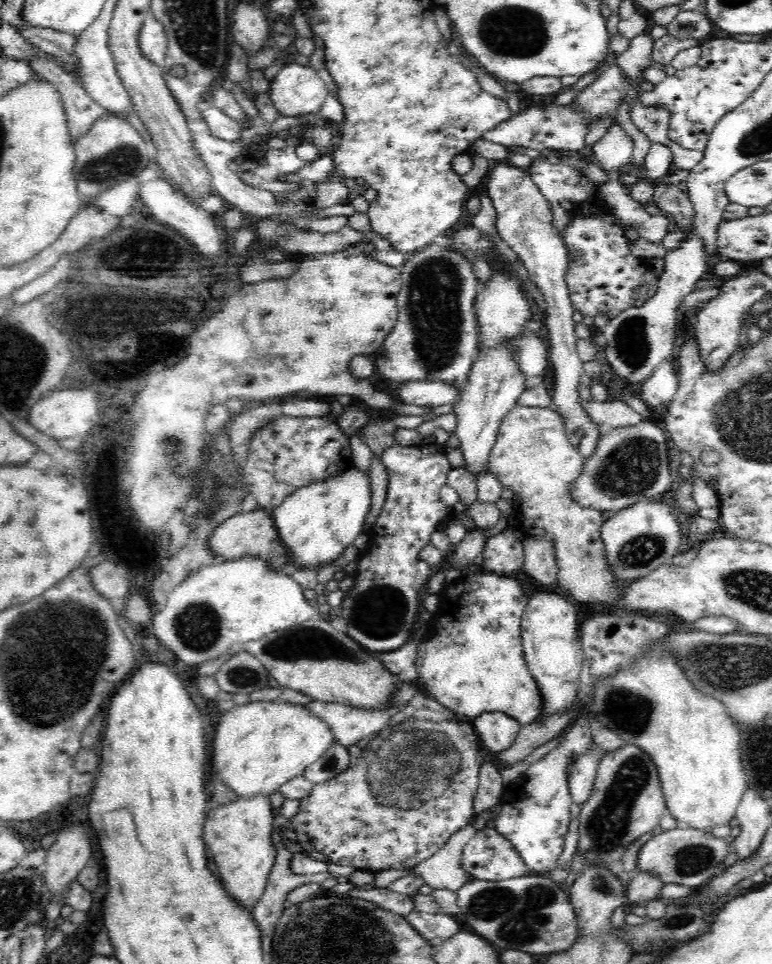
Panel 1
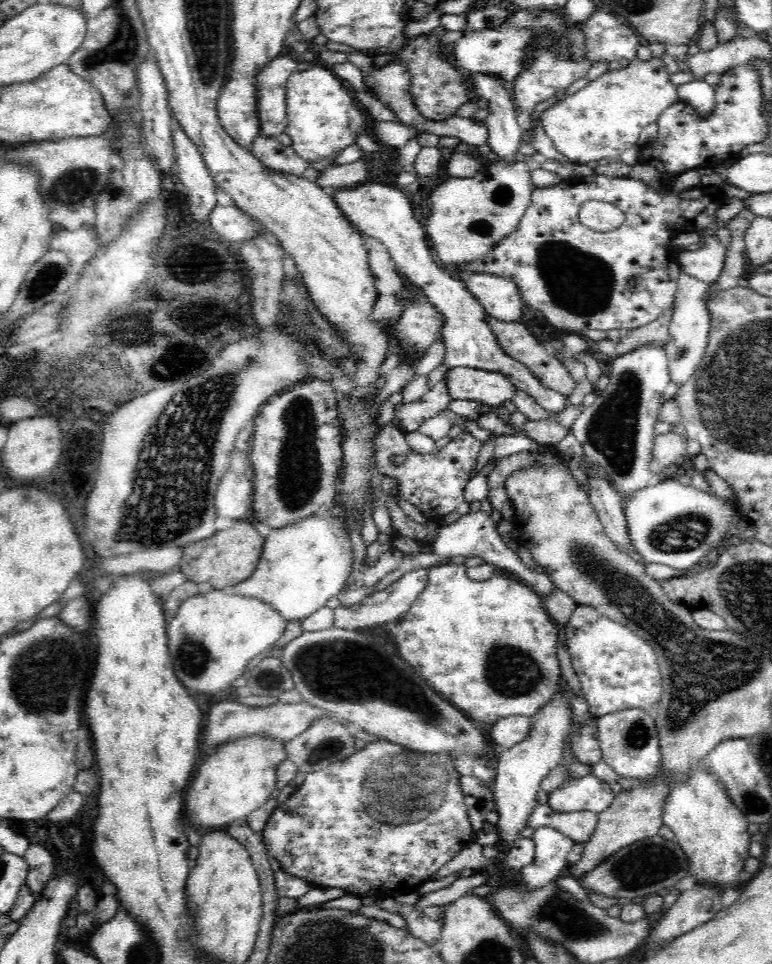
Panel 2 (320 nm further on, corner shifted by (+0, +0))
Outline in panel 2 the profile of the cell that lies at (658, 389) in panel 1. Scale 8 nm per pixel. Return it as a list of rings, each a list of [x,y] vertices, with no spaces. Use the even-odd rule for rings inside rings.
[[[683,272],[678,278],[665,351],[669,360],[670,381],[679,388],[702,363],[710,334],[710,311],[706,305],[709,285]]]

